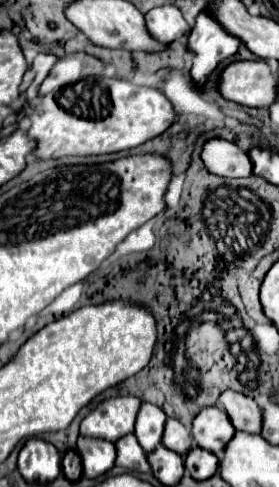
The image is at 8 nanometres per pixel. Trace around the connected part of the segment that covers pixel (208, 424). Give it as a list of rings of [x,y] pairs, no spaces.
[[[214,405],[200,409],[192,423],[192,439],[196,441],[196,445],[218,457],[222,457],[234,433],[236,429],[232,427],[228,415]]]

